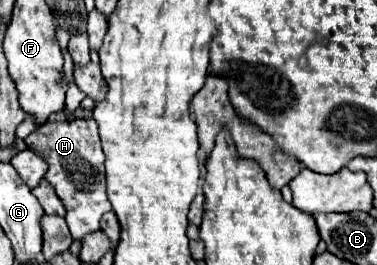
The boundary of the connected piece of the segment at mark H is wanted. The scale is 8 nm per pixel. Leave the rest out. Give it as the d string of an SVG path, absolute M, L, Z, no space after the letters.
M76 118L72 122L46 122L42 128L32 132L26 140L28 148L48 162L48 174L44 176L60 196L66 208L66 222L74 240L82 242L90 232L100 230L100 218L112 210L106 196L106 174L104 174L104 152L100 146L100 134L94 118Z

